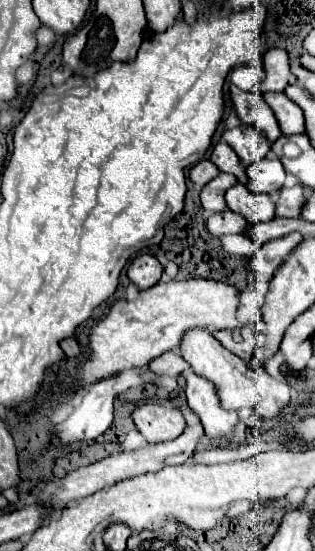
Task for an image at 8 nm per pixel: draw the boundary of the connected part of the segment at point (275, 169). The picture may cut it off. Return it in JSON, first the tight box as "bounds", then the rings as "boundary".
{"bounds":[247,159,285,193],"boundary":[[[277,159],[257,161],[247,169],[249,173],[249,189],[255,193],[273,193],[279,191],[285,183],[285,169]]]}

